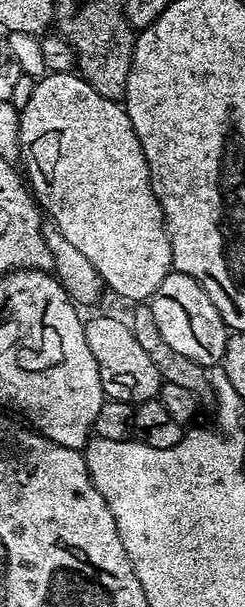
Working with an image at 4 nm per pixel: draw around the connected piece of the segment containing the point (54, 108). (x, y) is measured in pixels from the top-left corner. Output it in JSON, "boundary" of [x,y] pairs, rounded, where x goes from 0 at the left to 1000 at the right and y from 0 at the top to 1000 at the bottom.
{"boundary":[[[314,119],[298,120],[188,120],[176,133],[159,132],[131,150],[131,160],[106,175],[82,180],[73,189],[73,208],[82,209],[82,272],[98,280],[102,297],[143,331],[155,333],[167,349],[237,376],[245,387],[392,440],[392,446],[416,455],[420,471],[498,489],[518,489],[531,499],[592,498],[669,466],[669,460],[702,448],[710,428],[694,412],[694,390],[678,384],[678,362],[661,353],[653,334],[620,315],[612,283],[588,249],[571,242],[571,229],[522,196],[510,178],[478,166],[424,163],[424,157],[396,153]]]}

